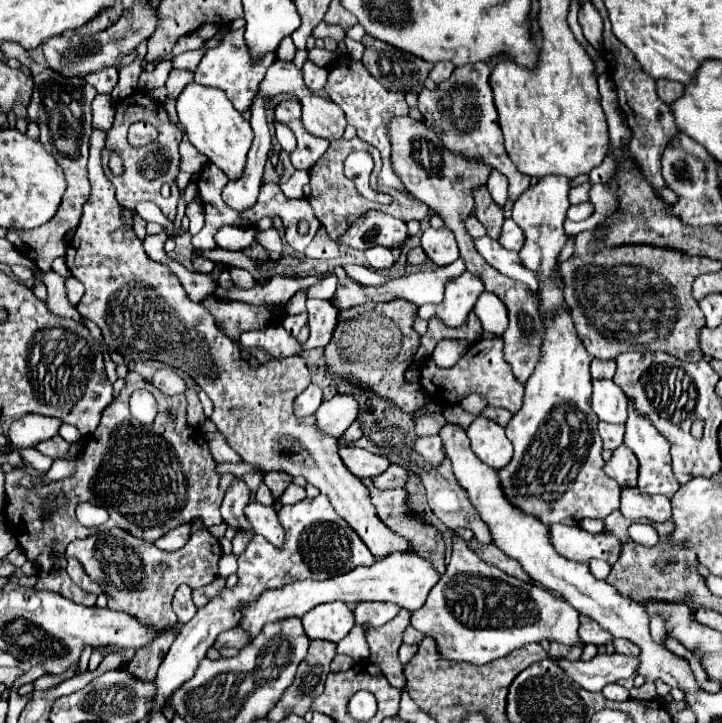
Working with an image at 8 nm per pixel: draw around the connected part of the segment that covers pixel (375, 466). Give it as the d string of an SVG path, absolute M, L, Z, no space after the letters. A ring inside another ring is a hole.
M339 447L339 455L345 463L345 467L359 479L371 479L379 473L383 473L389 467L389 459L375 455L361 447Z

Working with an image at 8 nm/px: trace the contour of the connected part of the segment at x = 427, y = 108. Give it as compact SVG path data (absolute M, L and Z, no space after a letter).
M485 63L475 65L463 65L455 69L455 75L447 79L447 83L439 83L435 91L423 89L419 93L419 105L417 109L425 115L425 123L437 131L437 135L443 139L445 147L451 151L457 151L467 157L479 157L509 179L509 199L515 201L527 187L531 177L519 173L515 163L511 163L509 155L503 147L503 133L499 127L497 111L493 105L493 91L489 87L489 67Z

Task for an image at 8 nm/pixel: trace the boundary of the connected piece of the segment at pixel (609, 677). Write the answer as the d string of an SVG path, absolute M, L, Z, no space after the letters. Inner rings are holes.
M597 653L589 661L553 659L553 663L583 689L601 691L609 683L629 679L631 675L635 675L635 663L639 661L619 653Z

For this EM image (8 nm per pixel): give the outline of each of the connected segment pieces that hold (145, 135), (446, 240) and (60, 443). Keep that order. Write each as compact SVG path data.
M135 123L129 127L129 145L131 147L143 147L153 143L153 139L157 139L157 131L155 127L143 125L143 123Z
M429 227L427 231L423 231L421 247L425 249L427 257L439 267L445 267L445 265L453 263L455 259L459 259L459 249L457 249L455 237L447 227L441 227L441 229Z
M55 435L51 439L47 439L45 443L39 443L37 451L41 451L43 455L51 457L51 459L65 459L69 455L71 443L67 443L61 435Z

